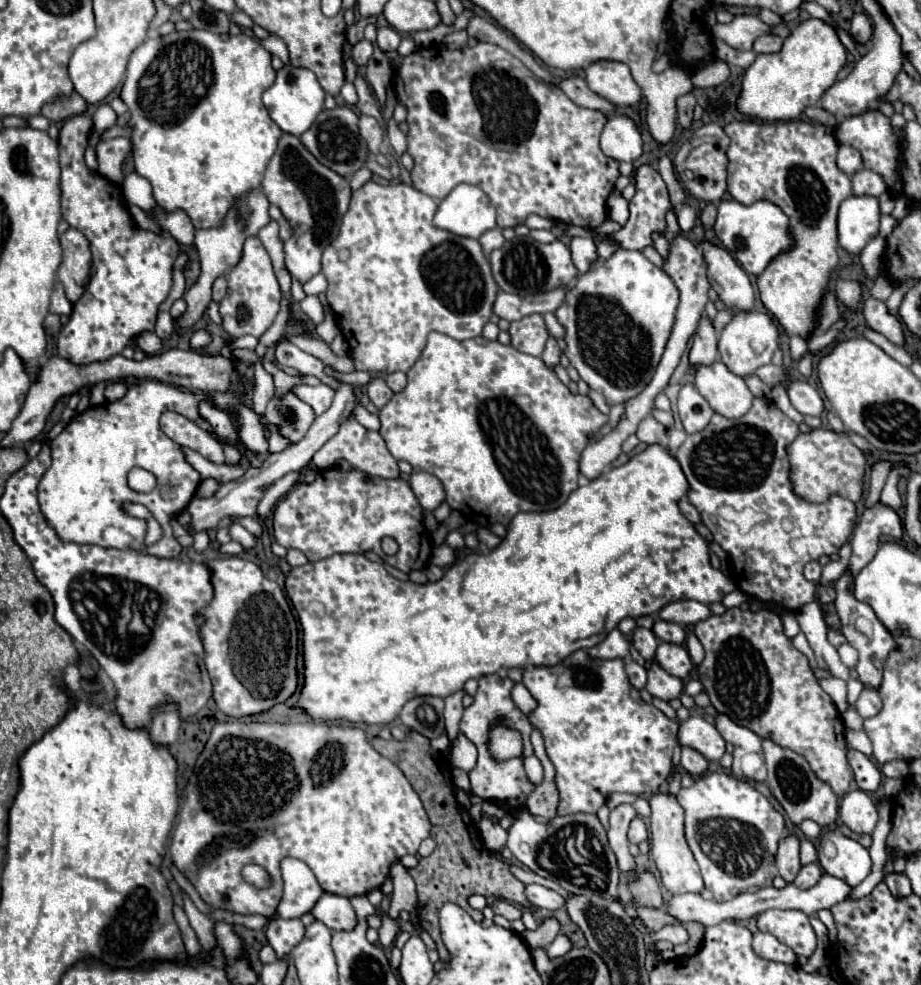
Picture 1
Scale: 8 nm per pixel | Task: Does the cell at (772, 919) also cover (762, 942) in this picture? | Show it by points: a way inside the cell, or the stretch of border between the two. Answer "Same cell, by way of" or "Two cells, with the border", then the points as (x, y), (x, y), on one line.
Two cells, with the border (756, 930), (772, 934), (779, 942), (789, 946), (797, 955)

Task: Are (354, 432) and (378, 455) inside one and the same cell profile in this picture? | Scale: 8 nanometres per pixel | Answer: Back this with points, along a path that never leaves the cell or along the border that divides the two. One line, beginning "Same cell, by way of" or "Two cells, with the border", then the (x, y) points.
Same cell, by way of (358, 449)

